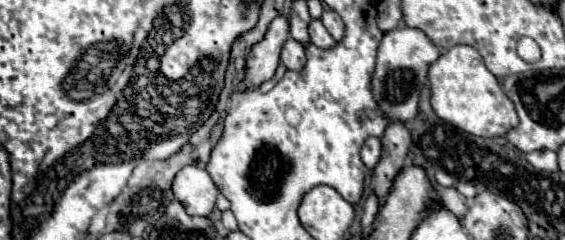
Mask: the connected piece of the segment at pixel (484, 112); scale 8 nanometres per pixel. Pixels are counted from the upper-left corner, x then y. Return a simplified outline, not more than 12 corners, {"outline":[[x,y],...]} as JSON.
{"outline":[[470,45],[428,69],[434,113],[500,137],[518,115]]}

